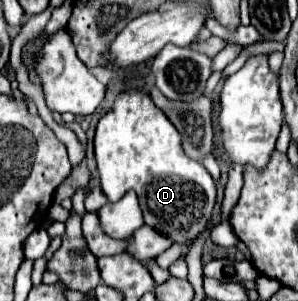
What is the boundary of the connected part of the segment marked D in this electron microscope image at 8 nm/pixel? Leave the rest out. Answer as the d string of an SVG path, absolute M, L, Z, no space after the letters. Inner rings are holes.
M143 90L121 92L113 108L101 116L95 130L95 160L109 202L117 202L127 190L135 190L145 224L155 226L173 242L189 246L213 216L217 202L213 178L203 164L185 156L177 128Z

